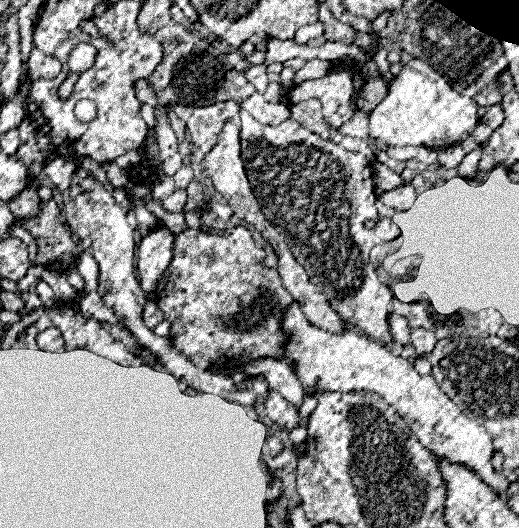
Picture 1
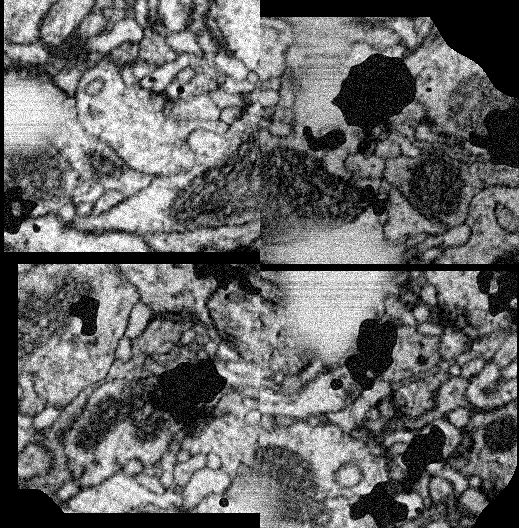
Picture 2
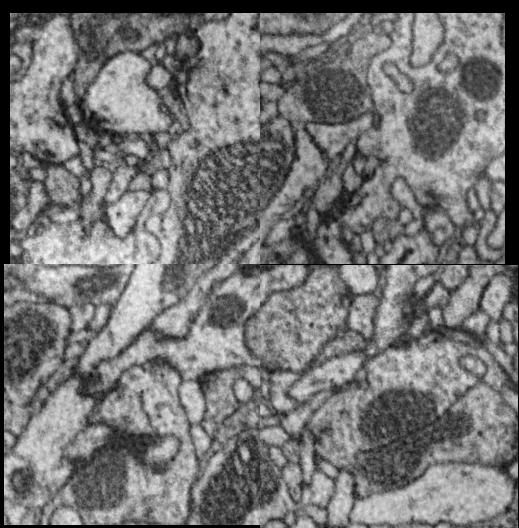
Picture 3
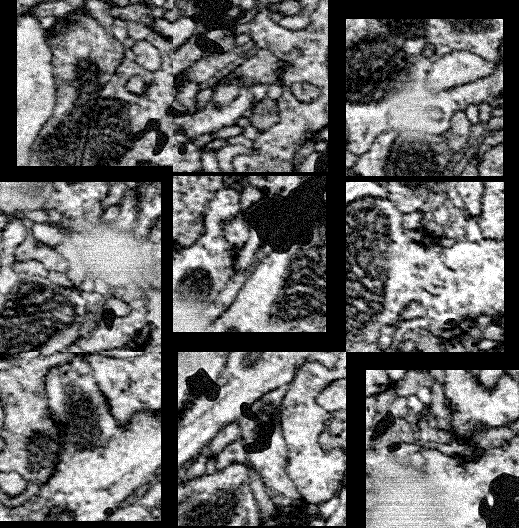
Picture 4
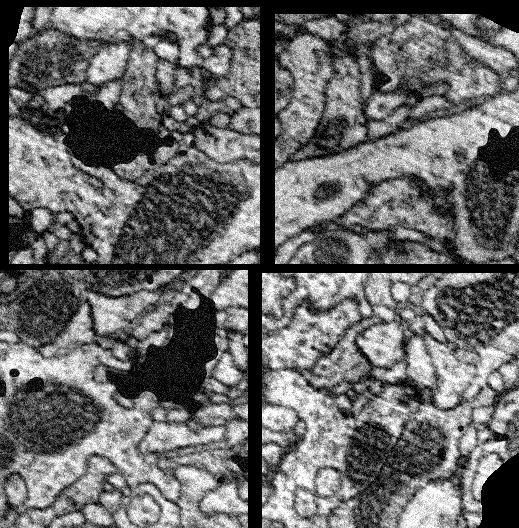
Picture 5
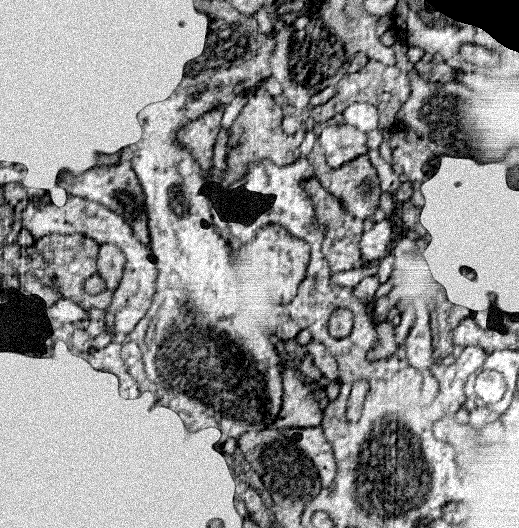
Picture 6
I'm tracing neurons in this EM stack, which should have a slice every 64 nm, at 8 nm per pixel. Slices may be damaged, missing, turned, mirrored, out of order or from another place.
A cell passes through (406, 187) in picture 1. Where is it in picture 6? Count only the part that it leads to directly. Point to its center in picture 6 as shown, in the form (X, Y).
(109, 261)

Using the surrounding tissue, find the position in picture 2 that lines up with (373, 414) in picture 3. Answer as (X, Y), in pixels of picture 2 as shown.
(260, 459)

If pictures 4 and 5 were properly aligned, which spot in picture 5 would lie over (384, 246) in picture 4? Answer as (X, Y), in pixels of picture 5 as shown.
(129, 239)

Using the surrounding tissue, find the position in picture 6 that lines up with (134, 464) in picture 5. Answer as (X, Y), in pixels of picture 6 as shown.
(446, 392)

